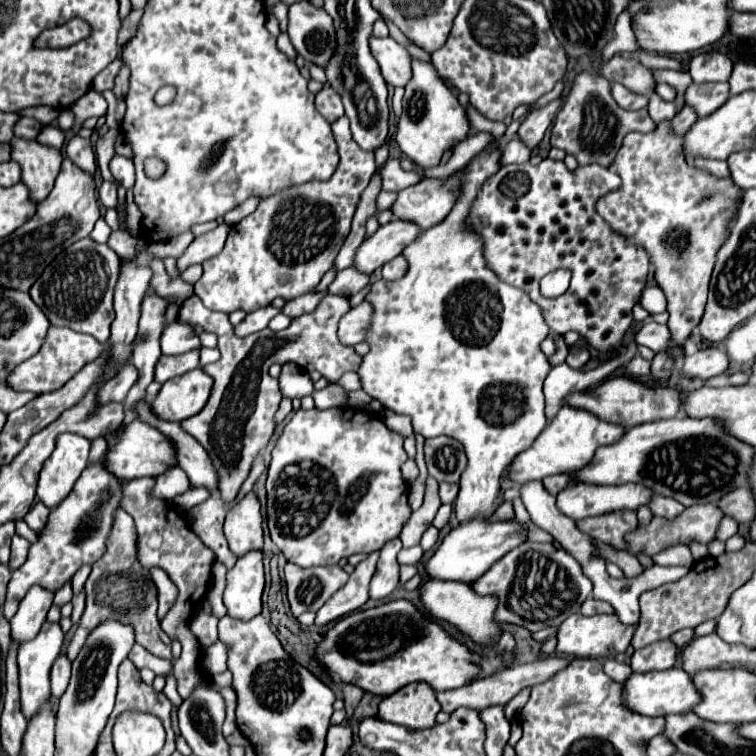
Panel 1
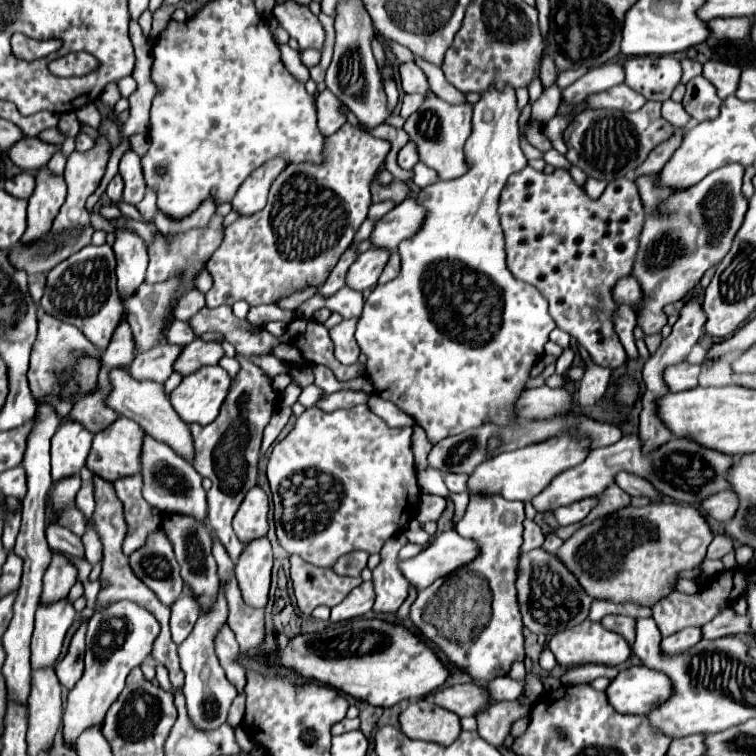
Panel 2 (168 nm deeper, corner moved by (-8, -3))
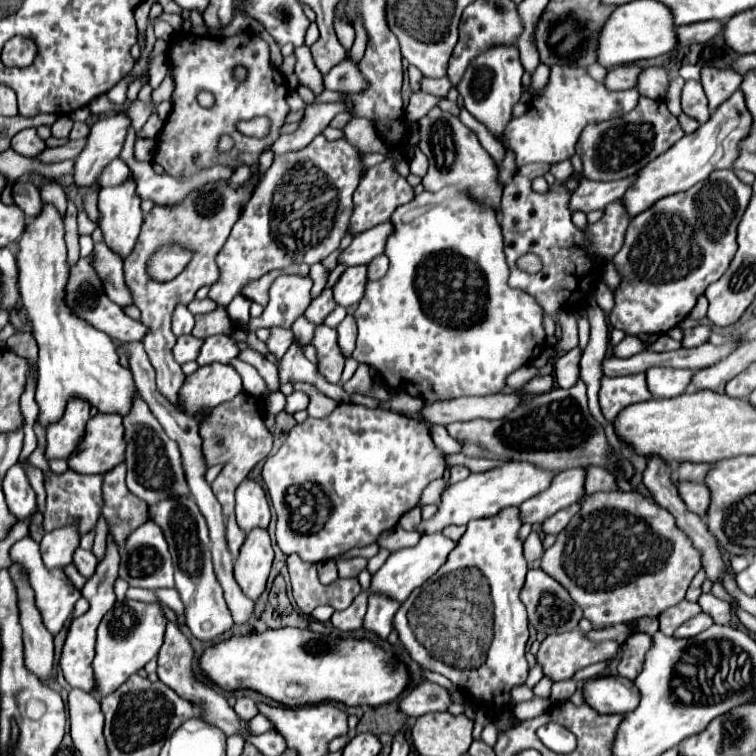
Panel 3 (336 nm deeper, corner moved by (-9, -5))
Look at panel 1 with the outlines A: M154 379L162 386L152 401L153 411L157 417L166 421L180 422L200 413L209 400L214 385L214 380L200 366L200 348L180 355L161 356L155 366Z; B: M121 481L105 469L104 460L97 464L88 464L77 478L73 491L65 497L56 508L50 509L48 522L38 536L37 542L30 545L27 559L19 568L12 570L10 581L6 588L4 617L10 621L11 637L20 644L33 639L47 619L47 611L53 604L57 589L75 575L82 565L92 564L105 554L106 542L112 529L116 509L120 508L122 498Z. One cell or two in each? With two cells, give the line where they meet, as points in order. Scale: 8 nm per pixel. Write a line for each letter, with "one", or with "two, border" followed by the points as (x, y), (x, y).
A: two, border (200, 366), (169, 378), (162, 384)
B: two, border (54, 592), (40, 584), (34, 584), (20, 599), (10, 620)

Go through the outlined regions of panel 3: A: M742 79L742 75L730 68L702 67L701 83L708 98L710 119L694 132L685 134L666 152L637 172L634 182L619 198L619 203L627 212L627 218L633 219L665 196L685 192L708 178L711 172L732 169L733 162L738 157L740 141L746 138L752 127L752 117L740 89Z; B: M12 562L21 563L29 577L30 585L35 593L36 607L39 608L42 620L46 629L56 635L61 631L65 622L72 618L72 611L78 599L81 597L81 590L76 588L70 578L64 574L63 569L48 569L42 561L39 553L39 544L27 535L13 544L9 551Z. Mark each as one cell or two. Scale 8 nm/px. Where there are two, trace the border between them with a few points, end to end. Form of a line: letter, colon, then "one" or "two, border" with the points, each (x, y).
A: two, border (739, 89), (725, 100), (711, 112)
B: one

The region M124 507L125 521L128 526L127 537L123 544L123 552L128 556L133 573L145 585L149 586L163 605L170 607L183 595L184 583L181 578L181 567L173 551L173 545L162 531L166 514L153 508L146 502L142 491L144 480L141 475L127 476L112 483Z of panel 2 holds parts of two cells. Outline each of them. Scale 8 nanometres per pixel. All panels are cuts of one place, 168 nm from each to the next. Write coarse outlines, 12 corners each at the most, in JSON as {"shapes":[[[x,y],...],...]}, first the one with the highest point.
{"shapes":[[[141,475],[112,484],[128,531],[123,552],[145,547],[166,514],[146,502]],[[164,531],[128,558],[170,607],[183,595],[181,567]]]}

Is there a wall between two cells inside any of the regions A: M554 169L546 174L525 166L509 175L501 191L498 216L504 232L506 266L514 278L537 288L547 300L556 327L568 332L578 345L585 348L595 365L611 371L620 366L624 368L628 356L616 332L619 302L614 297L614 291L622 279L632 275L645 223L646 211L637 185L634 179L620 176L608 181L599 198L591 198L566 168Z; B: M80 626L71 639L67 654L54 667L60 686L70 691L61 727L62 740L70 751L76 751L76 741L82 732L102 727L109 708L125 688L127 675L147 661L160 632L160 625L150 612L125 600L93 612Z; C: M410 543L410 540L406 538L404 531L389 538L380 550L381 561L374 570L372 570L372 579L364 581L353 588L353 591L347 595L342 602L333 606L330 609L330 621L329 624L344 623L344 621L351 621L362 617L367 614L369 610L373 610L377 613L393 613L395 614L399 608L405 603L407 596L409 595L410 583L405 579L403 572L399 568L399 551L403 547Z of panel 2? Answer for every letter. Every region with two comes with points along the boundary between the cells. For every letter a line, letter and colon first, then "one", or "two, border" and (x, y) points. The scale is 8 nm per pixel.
A: one
B: two, border (85, 622), (83, 671), (77, 683), (70, 691)
C: two, border (372, 579), (375, 595), (372, 609)

